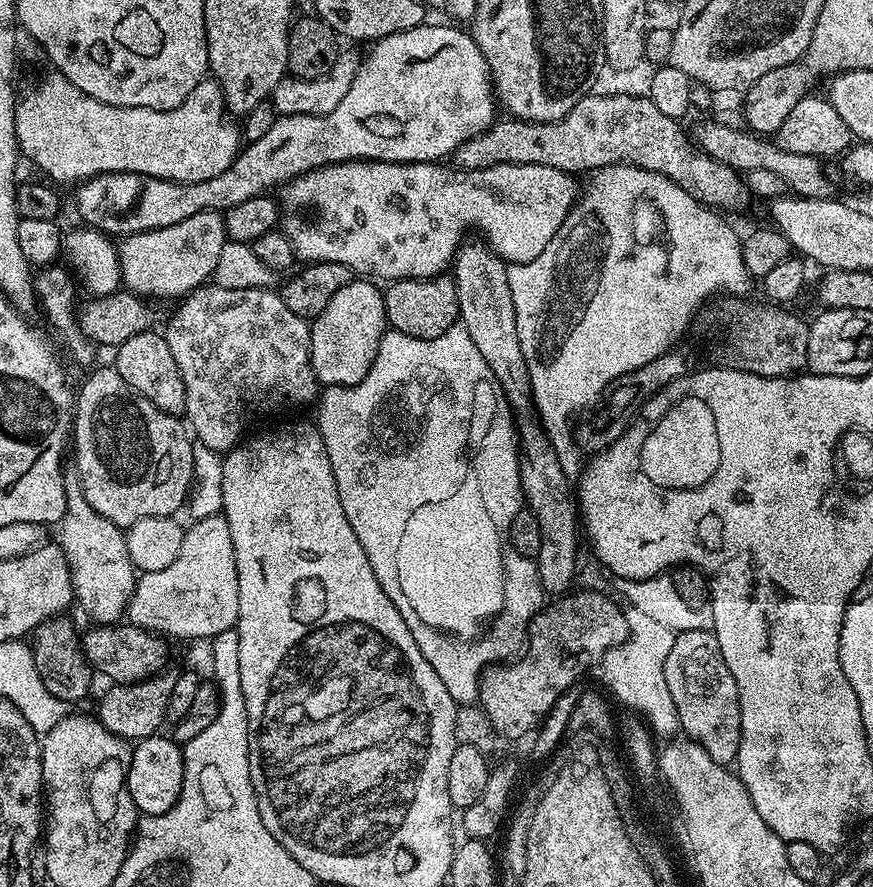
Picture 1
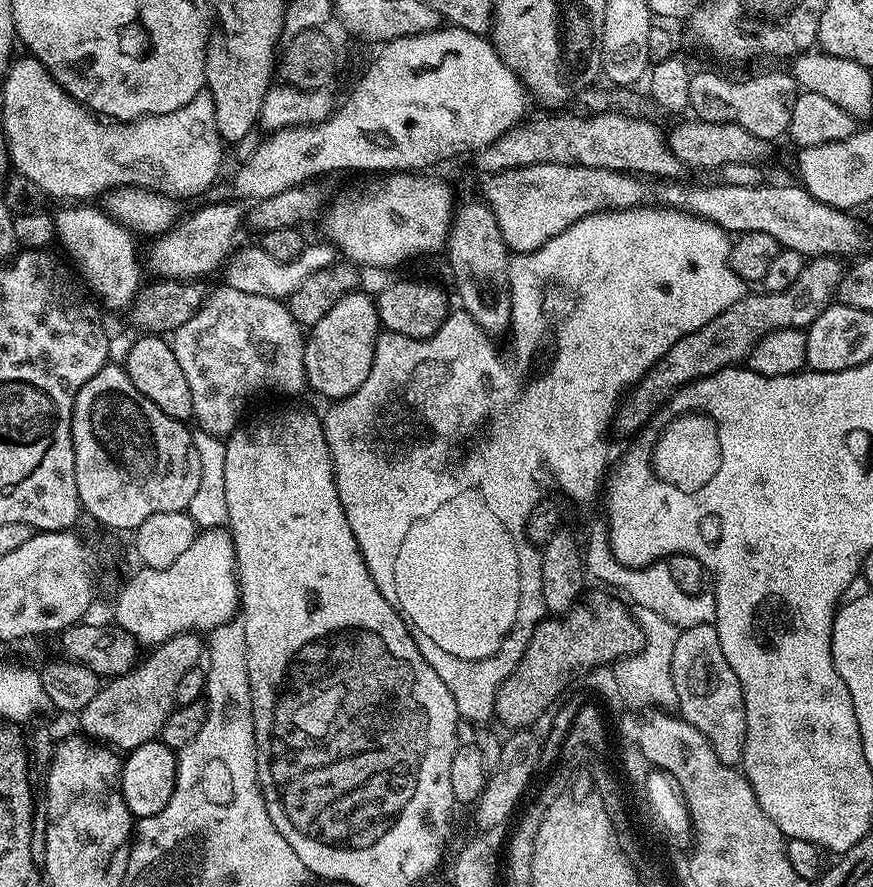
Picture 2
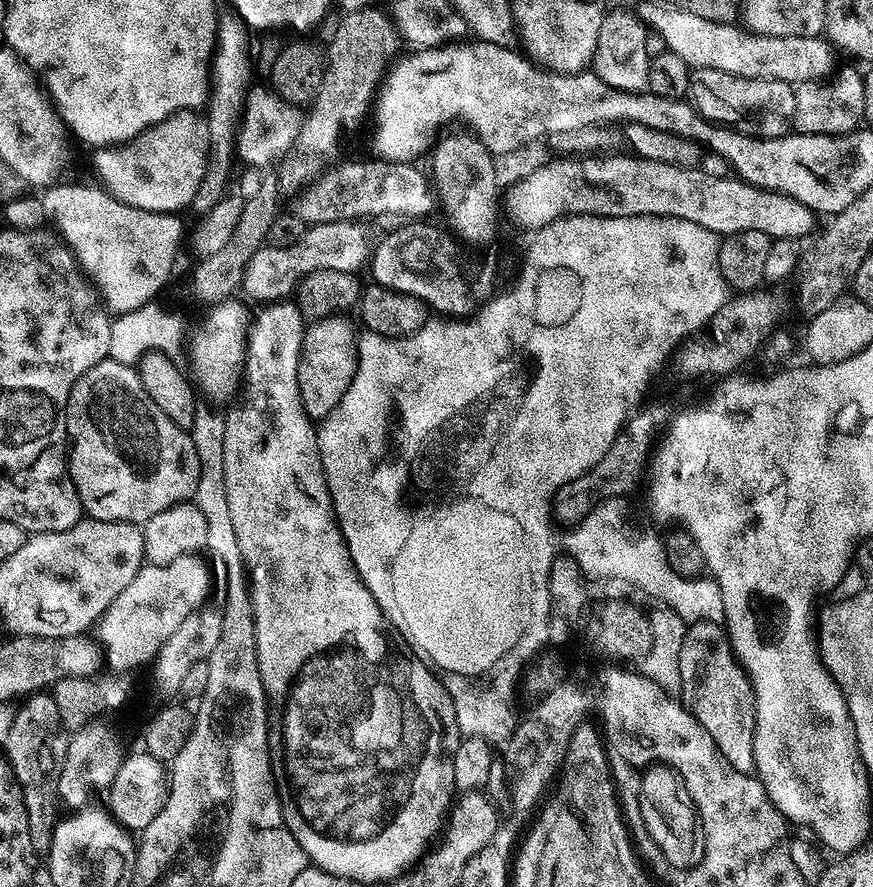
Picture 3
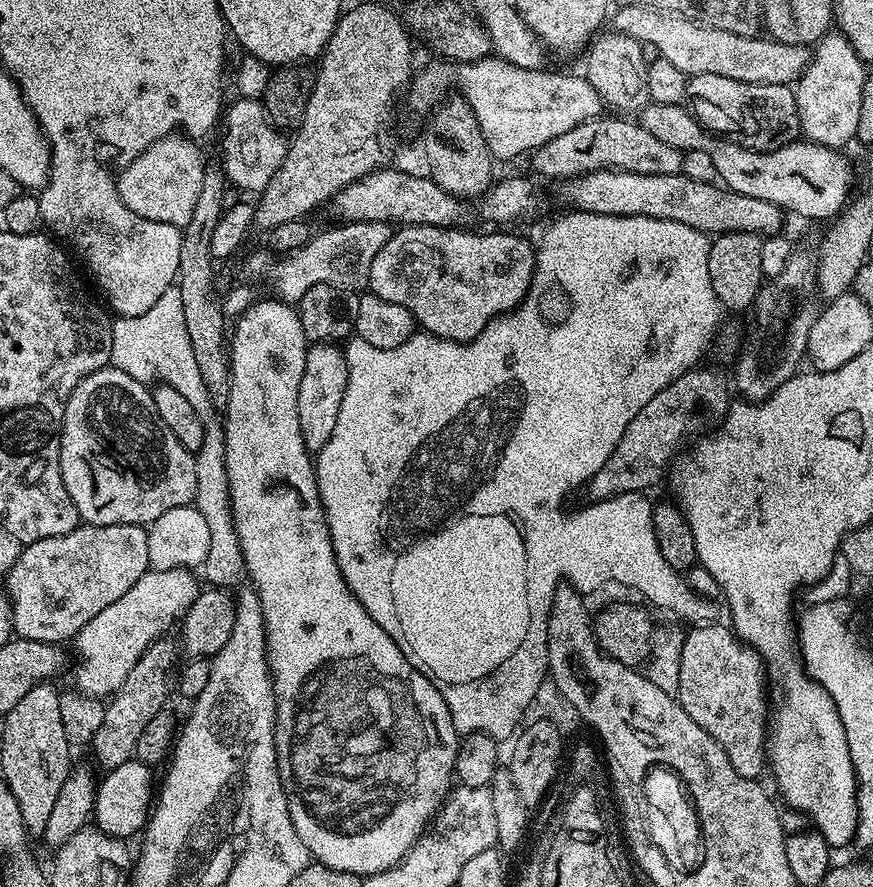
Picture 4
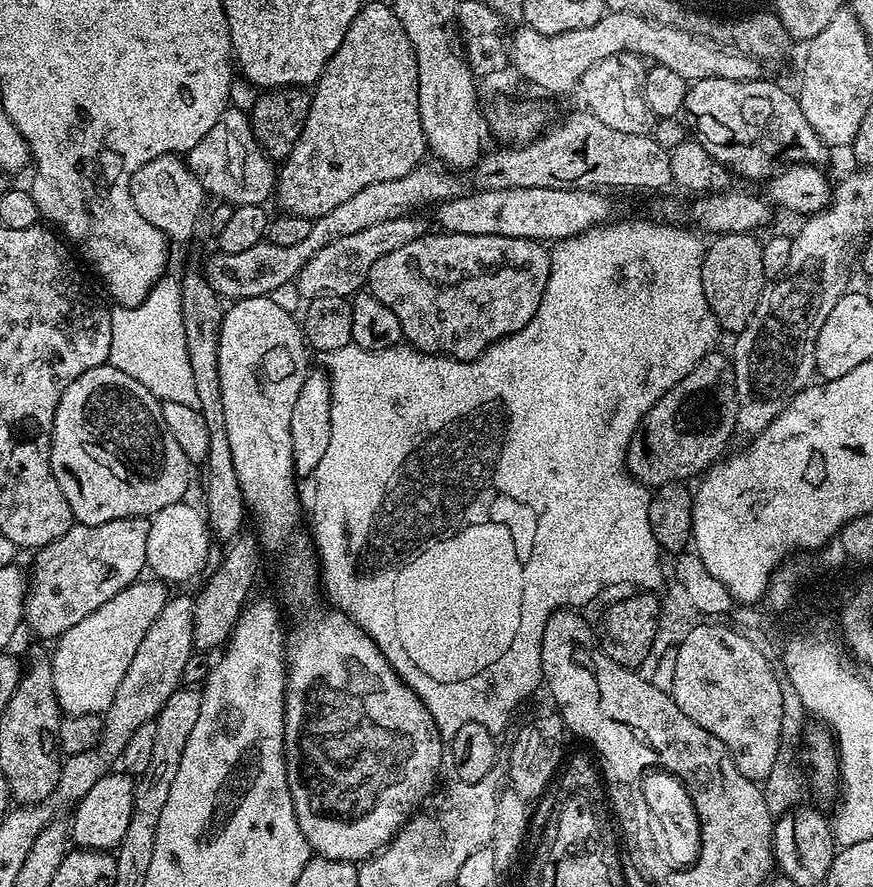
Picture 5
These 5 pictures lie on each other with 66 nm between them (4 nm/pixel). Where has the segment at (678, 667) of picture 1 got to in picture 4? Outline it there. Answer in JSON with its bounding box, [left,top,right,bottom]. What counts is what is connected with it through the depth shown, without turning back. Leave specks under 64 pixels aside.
[678,622,766,779]

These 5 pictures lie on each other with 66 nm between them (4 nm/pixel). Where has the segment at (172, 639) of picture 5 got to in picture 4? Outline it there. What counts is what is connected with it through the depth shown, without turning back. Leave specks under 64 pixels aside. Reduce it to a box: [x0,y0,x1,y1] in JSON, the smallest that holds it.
[91,638,176,769]

